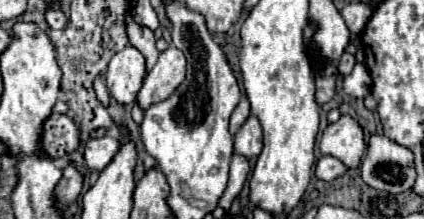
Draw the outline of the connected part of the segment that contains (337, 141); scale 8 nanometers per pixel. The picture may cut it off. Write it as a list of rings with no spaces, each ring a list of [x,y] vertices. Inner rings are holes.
[[[341,115],[339,121],[329,123],[319,143],[321,153],[333,155],[345,165],[359,165],[365,147],[363,129],[351,115]]]

